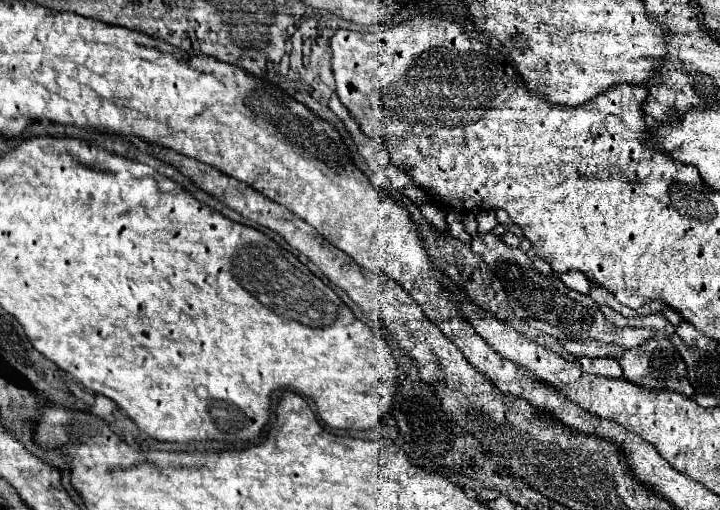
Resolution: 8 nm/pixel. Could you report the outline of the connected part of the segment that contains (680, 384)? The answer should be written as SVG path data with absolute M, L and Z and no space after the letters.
M601 306L601 312L603 316L615 324L615 326L631 326L631 328L653 328L656 333L656 337L651 339L647 344L643 346L637 346L637 348L629 348L617 362L623 370L623 378L637 384L637 386L643 386L647 390L673 390L673 392L679 392L683 396L693 396L693 388L687 380L687 370L685 370L685 362L681 358L681 354L673 348L670 338L676 333L675 326L669 324L669 320L663 316L663 314L649 314L649 316L637 316L637 318L625 318L621 314L617 314L613 308L609 306Z

